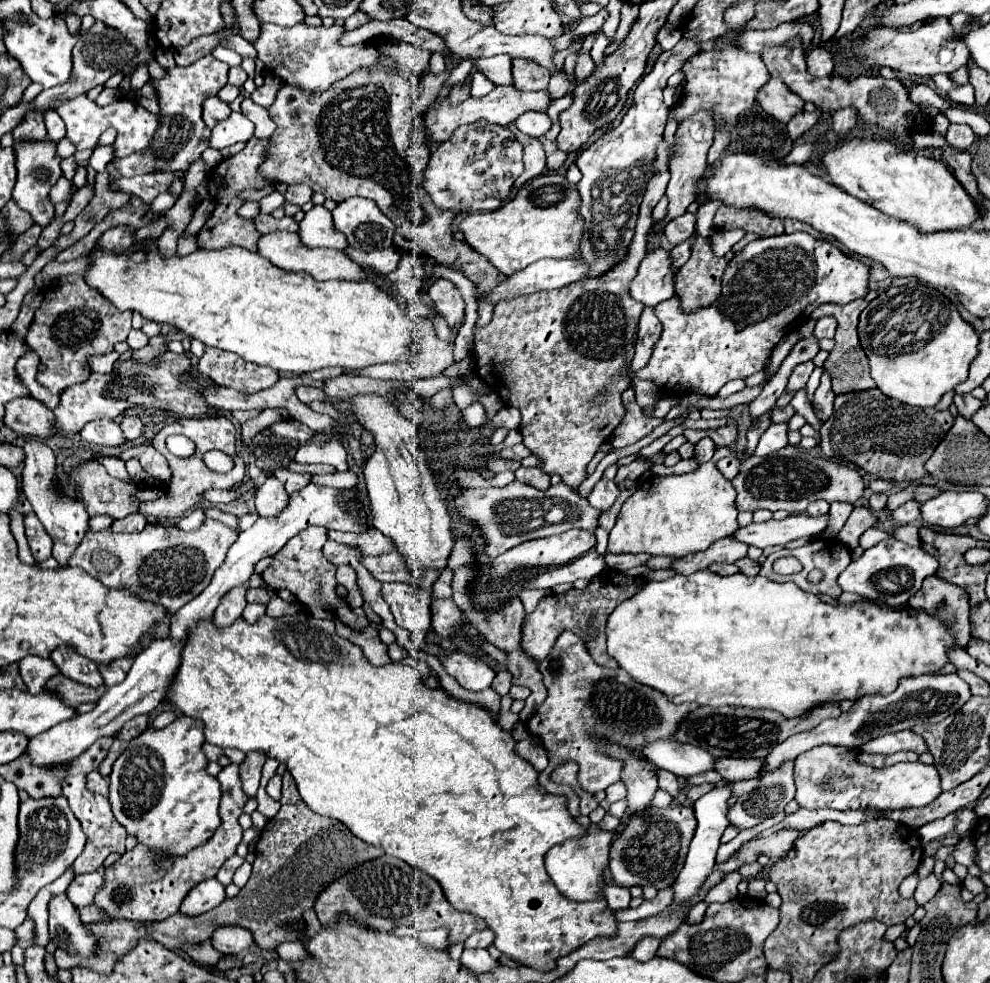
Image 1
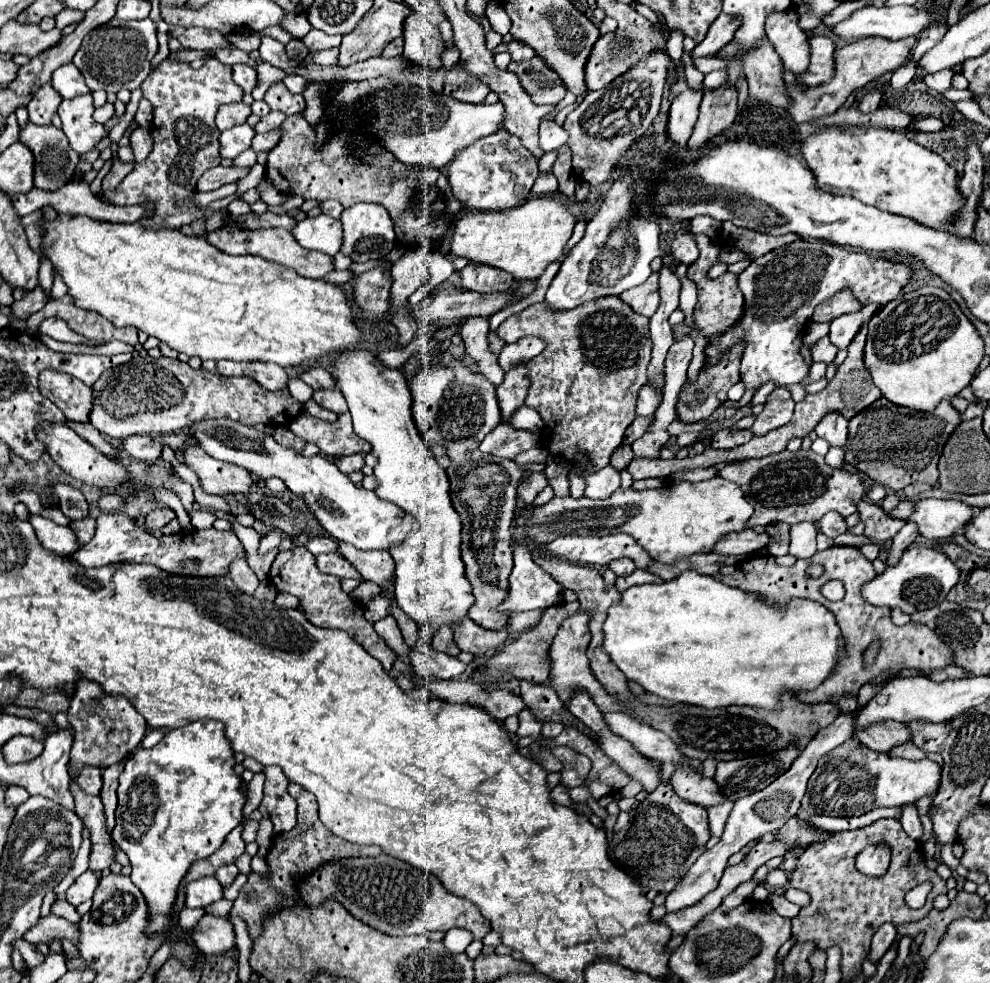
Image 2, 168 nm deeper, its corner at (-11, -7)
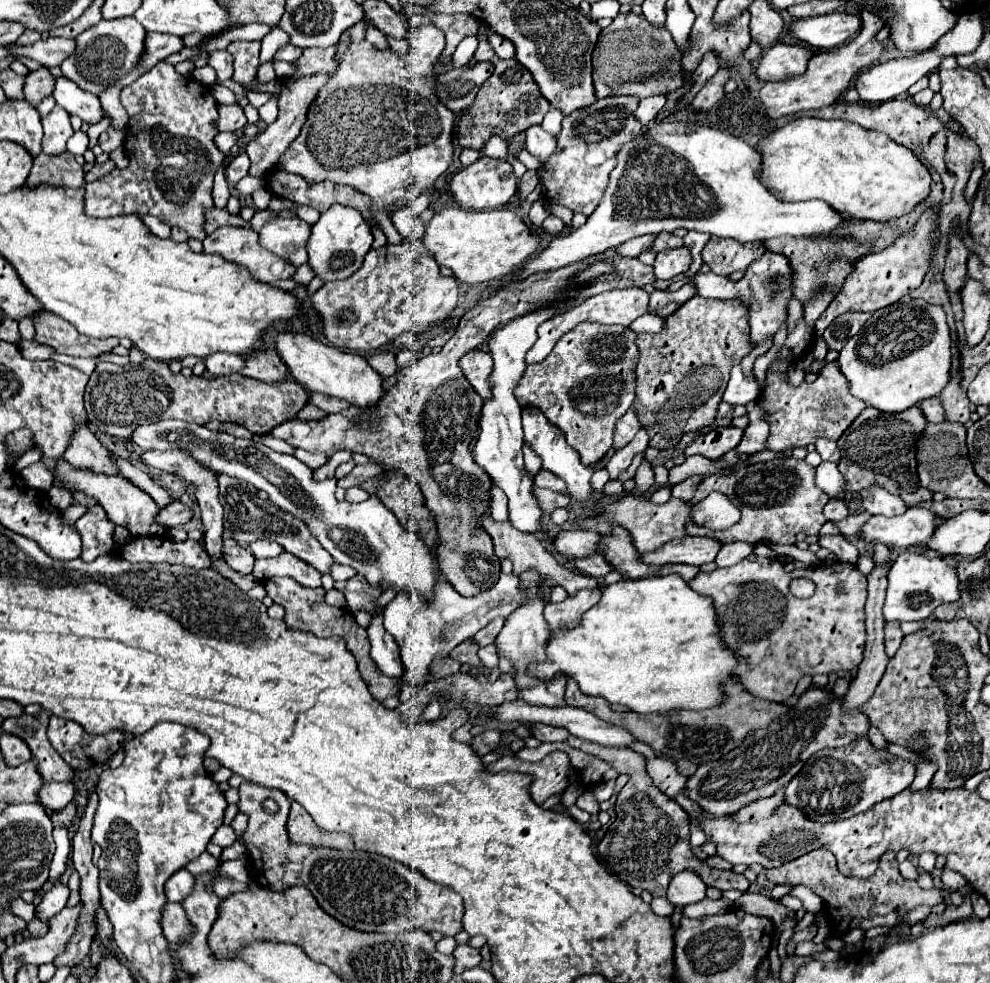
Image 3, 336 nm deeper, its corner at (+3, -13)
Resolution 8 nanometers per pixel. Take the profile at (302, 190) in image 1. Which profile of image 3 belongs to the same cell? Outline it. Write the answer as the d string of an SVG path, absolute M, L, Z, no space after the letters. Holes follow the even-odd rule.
M260 188L260 190L256 190L256 192L252 194L252 200L254 200L256 210L266 210L268 204L270 204L270 198L272 198L272 194L270 194L266 188Z

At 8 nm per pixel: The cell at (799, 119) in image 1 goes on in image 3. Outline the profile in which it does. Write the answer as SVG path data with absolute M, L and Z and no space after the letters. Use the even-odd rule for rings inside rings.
M860 10L862 16L862 32L850 40L848 44L842 44L838 48L826 50L826 52L818 52L812 56L812 60L808 62L808 70L806 74L798 76L798 78L790 78L786 82L766 82L760 90L760 100L766 106L766 112L770 118L778 120L782 116L790 116L796 112L804 112L804 110L812 110L812 108L824 108L834 104L842 92L850 86L852 78L862 72L866 66L876 64L884 54L886 48L882 42L876 40L878 30L882 28L882 18L878 18L878 14L872 14L870 10Z

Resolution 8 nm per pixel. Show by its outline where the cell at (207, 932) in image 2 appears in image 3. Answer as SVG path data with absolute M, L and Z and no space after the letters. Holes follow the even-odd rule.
M172 902L166 904L164 914L162 914L162 930L164 930L164 938L168 940L170 946L184 944L186 938L190 938L190 934L194 934L194 926L186 918L182 904L172 904Z

